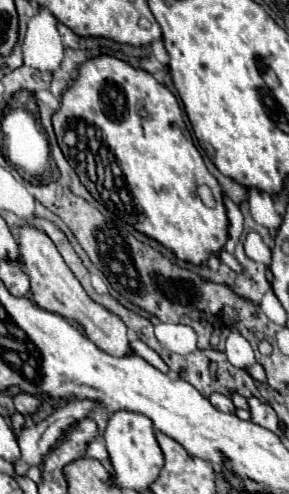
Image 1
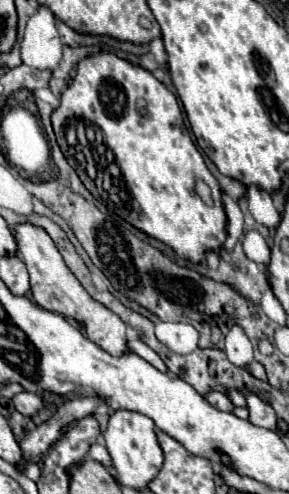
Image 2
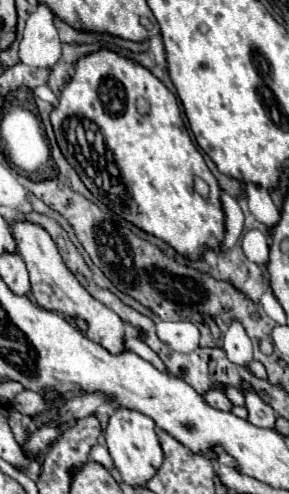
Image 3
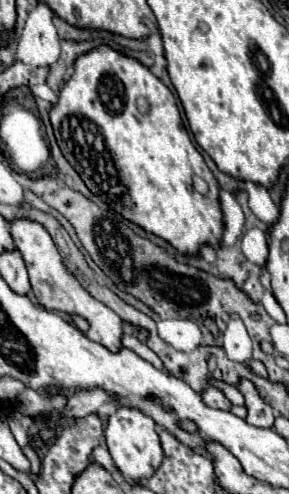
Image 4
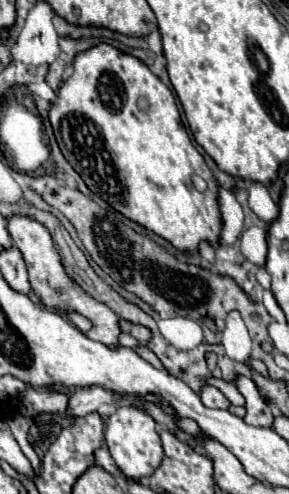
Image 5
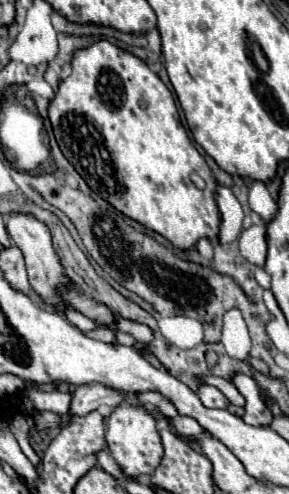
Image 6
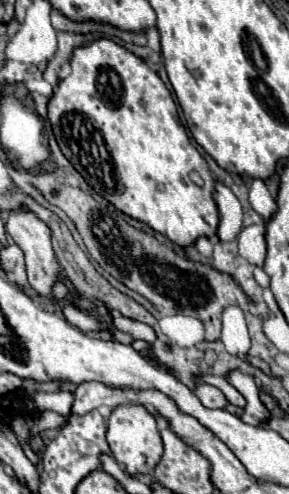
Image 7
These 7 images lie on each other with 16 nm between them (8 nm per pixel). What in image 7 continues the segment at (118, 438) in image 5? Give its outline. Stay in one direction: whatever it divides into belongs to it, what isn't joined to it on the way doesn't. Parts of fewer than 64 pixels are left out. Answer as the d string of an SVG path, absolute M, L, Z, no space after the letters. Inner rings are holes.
M120 404L110 414L106 426L106 442L110 446L110 454L118 464L124 466L124 472L130 476L152 474L162 458L162 438L156 428L156 418L140 404Z

